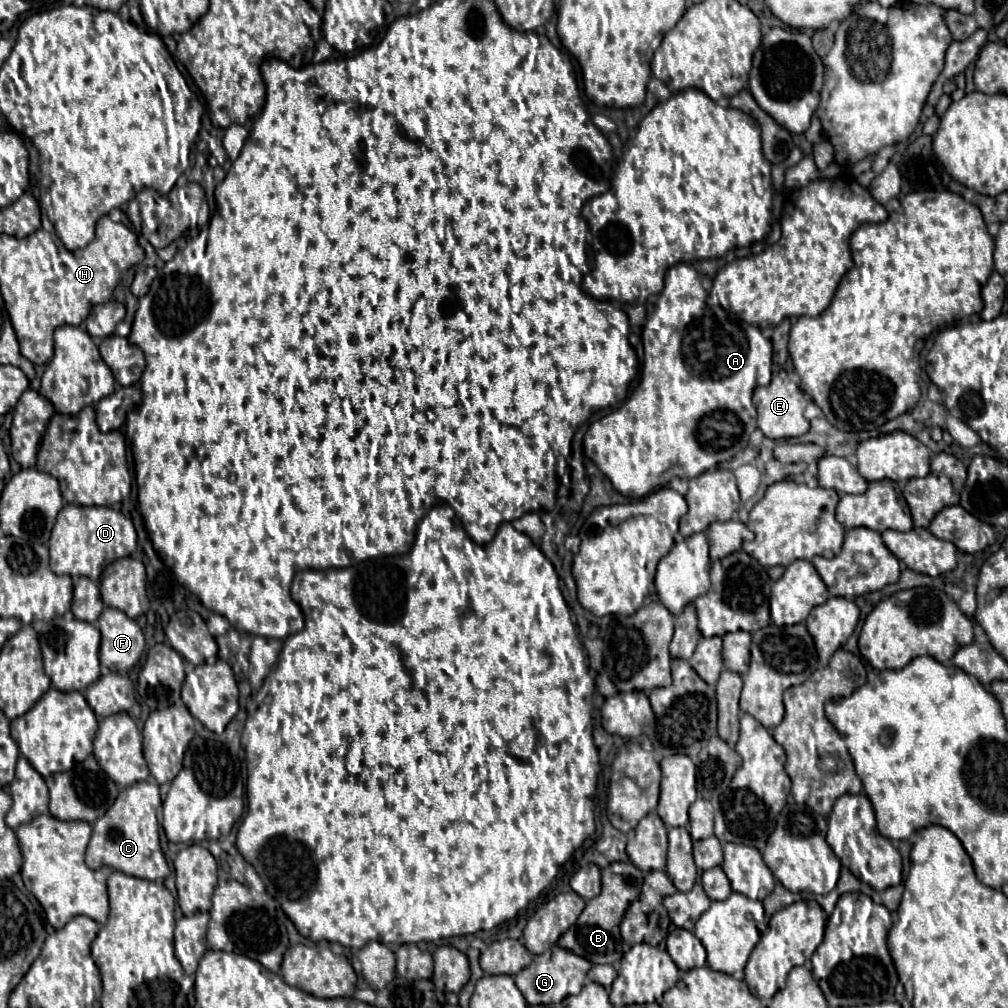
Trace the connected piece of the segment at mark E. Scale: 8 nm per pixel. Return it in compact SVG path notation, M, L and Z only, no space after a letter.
M779 371L767 387L757 387L753 393L753 403L757 409L757 425L769 439L787 439L787 437L801 437L809 431L809 421L803 417L807 407L807 397L795 385L785 371Z

